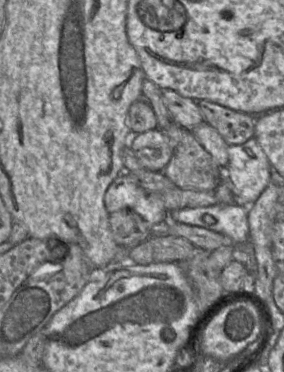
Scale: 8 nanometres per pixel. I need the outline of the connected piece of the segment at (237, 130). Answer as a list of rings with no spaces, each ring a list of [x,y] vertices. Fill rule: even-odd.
[[[197,100],[204,122],[213,126],[228,145],[243,144],[255,135],[256,117],[208,100]]]

